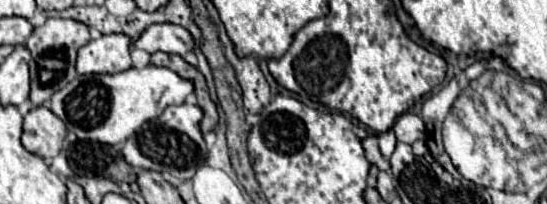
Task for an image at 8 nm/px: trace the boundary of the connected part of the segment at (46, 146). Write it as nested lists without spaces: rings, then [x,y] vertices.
[[[45,105],[33,107],[23,121],[21,143],[39,157],[55,157],[61,151],[67,129],[63,121]]]

